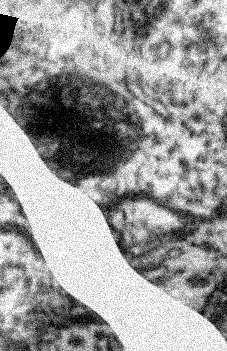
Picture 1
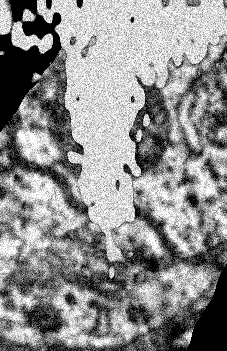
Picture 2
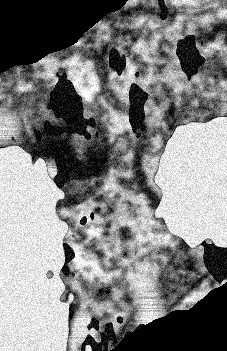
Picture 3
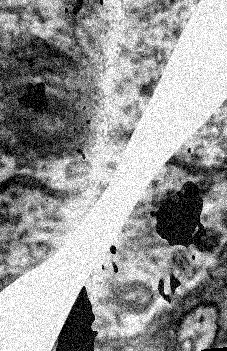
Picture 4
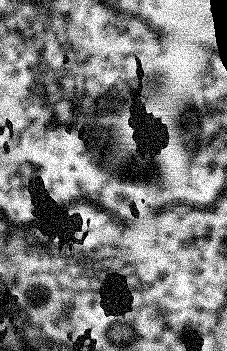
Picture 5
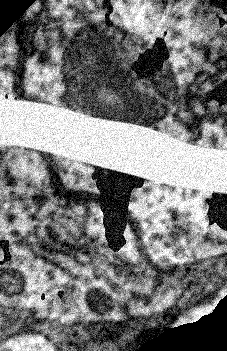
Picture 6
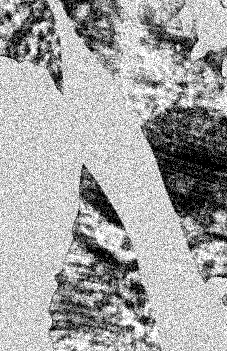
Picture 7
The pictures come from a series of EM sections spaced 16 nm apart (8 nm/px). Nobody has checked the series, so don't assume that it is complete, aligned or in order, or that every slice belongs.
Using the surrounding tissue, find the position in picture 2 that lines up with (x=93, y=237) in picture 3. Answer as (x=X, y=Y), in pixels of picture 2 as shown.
(x=197, y=168)

